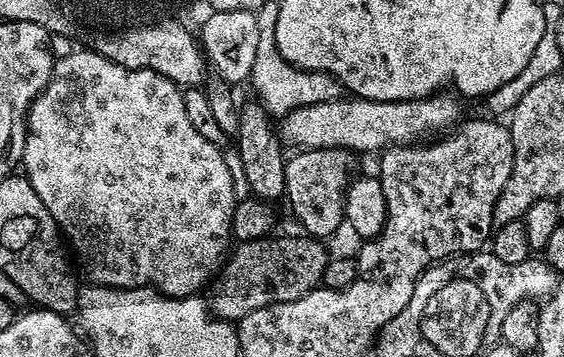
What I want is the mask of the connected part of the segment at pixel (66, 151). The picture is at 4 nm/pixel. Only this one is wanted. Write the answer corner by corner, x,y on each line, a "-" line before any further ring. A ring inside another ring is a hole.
85,47
78,50
78,53
69,53
66,57
58,56
54,60
51,79
31,103
29,115
25,118
24,176
29,178
35,195
43,199
43,207
51,211
58,230
67,238
68,244
77,248
77,253
93,280
90,282
111,289
152,287
164,293
166,297
187,297
196,294
197,288
201,284
204,286
214,276
215,270
222,264
230,248
228,237
231,237
233,227
233,210
239,200
239,194
233,190
234,170
224,161
219,146
207,143
207,139
203,139
203,135
199,135
199,131
191,127
191,119
187,119
185,98
174,81
150,69
128,69
107,59
102,53
90,51

